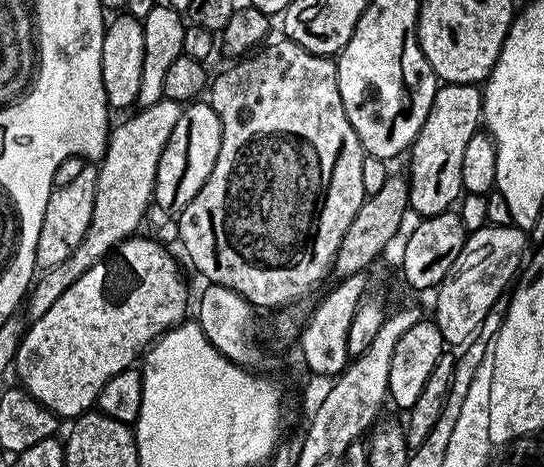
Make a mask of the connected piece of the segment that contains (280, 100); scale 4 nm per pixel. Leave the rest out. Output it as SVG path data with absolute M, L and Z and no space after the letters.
M279 40L273 45L265 44L257 48L251 55L237 60L229 69L224 69L217 77L215 74L211 78L210 104L222 123L222 147L218 147L218 159L214 163L214 171L210 171L210 179L202 183L202 191L198 191L198 195L194 195L194 199L190 199L188 206L178 215L184 253L192 260L193 267L205 277L203 280L213 285L230 287L230 291L238 291L238 295L242 295L250 304L261 310L273 311L299 302L300 296L310 292L327 275L328 269L330 273L336 260L336 252L340 250L342 237L346 235L346 227L354 223L354 215L358 215L358 207L362 207L366 196L362 187L362 163L366 154L342 107L335 60L332 57L319 57L317 53L306 51L306 47L298 47L298 43L293 41Z

